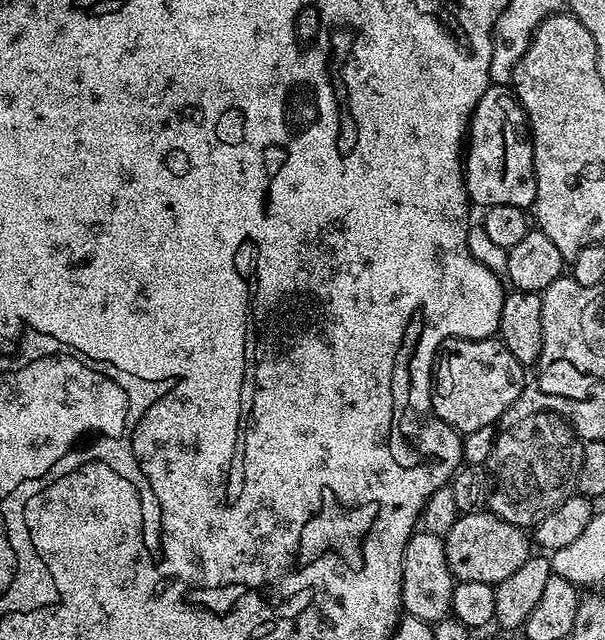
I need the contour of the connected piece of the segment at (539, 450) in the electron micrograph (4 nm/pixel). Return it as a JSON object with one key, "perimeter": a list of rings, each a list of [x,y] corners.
{"perimeter":[[[504,432],[496,443],[491,443],[486,455],[486,474],[490,479],[486,506],[491,513],[510,524],[535,528],[542,520],[546,520],[546,516],[550,516],[550,512],[554,512],[554,508],[558,508],[558,504],[572,497],[584,447],[567,433],[557,438],[540,434],[537,438],[520,438],[517,442],[512,434],[515,433]]]}

